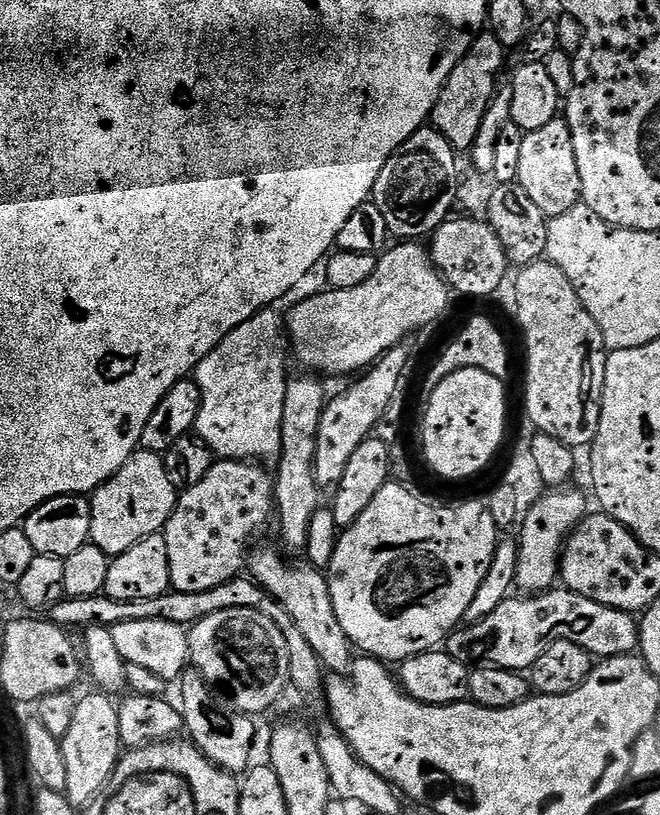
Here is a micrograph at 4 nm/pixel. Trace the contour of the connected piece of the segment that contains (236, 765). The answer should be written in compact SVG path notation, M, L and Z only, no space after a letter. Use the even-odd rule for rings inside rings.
M185 670L178 681L180 700L178 707L184 713L186 736L196 749L210 762L214 762L226 772L233 774L247 773L252 760L252 743L256 740L257 721L242 712L216 708L212 701L213 689L195 670ZM224 711L224 712L223 712ZM252 760L252 761L251 761Z

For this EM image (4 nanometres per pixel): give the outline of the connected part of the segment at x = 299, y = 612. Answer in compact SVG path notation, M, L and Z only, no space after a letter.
M260 548L253 556L251 553L247 557L246 568L251 579L290 614L290 618L313 648L323 667L334 674L347 673L352 666L354 649L346 638L346 630L342 630L342 622L338 622L338 614L334 614L334 602L330 598L327 575L307 562L287 564L272 548Z

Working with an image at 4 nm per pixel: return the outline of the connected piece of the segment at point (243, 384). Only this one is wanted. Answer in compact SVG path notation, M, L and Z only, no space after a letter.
M275 307L261 308L242 326L226 334L223 342L196 368L194 379L200 387L202 406L198 410L195 435L221 460L249 462L275 461L282 446L282 402L286 402L286 386L290 379L290 345L286 339L286 324Z

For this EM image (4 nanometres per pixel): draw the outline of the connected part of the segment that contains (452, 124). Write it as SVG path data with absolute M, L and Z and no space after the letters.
M481 31L442 86L440 97L430 117L430 124L444 135L446 142L450 142L450 146L456 149L457 153L464 154L467 148L468 151L475 149L482 118L486 118L486 110L498 87L496 79L504 68L504 52L506 46L499 38L492 35L491 31Z

